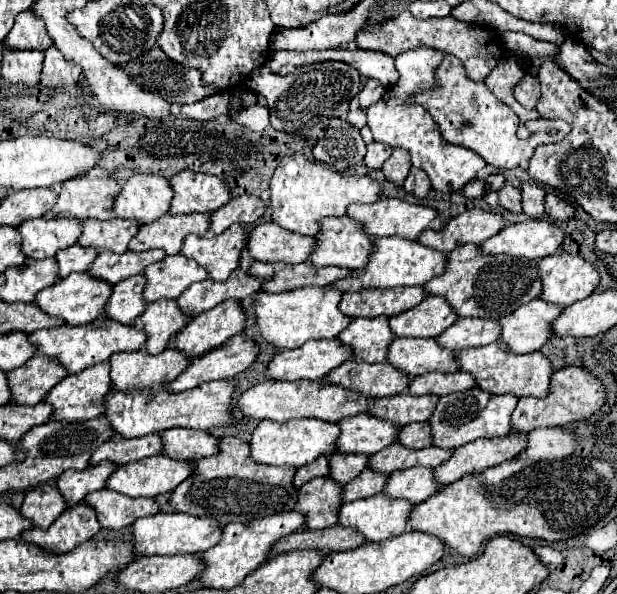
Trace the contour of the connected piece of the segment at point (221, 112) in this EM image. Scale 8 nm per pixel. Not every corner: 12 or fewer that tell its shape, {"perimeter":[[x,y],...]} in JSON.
{"perimeter":[[230,94],[208,96],[182,106],[192,120],[228,118]]}

